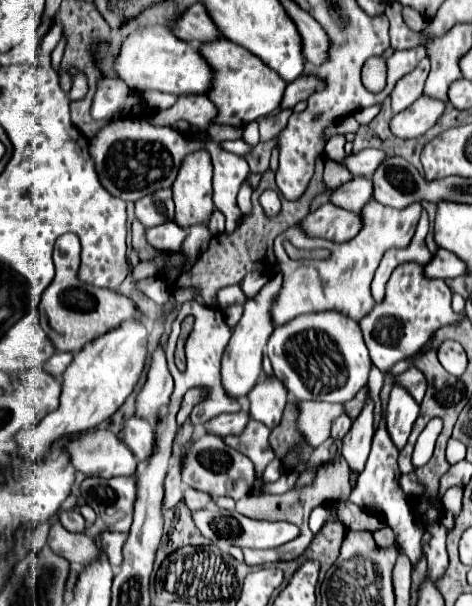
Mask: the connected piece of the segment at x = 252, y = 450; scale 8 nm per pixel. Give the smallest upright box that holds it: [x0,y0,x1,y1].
[226,421,276,495]

